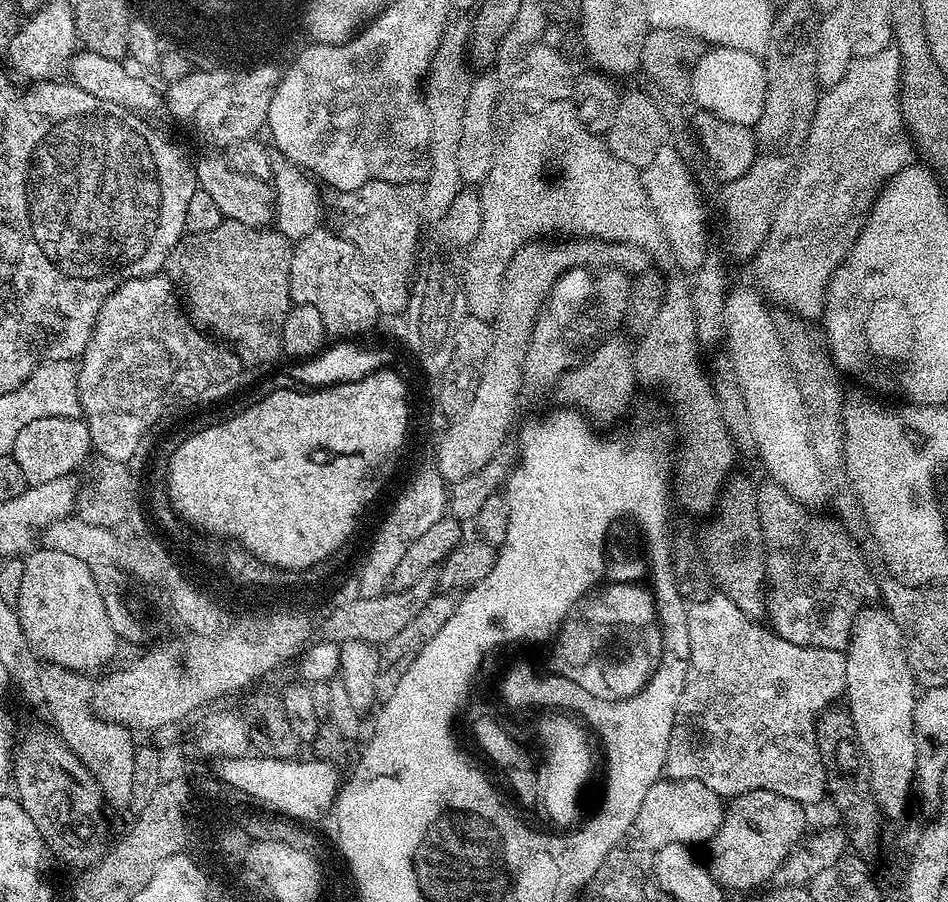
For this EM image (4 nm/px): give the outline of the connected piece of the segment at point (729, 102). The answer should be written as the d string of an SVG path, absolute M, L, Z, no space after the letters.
M712 46L697 60L692 68L692 94L696 108L712 112L726 122L738 122L752 128L762 114L766 102L766 74L761 57L737 48Z

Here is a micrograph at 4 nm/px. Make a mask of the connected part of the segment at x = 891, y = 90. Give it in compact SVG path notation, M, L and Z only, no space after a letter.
M890 46L873 56L862 56L853 59L852 65L846 70L842 82L827 89L816 101L816 113L812 119L812 125L808 136L804 140L804 147L798 157L798 163L780 197L780 203L776 206L776 216L772 219L770 234L762 242L762 246L756 251L754 265L756 264L756 280L768 292L776 292L776 300L781 309L793 314L799 314L805 318L820 318L824 315L824 295L828 293L828 283L838 266L848 256L848 252L854 246L860 229L868 220L868 213L872 210L872 204L880 195L881 188L900 173L903 168L909 167L914 160L914 145L912 137L908 134L908 128L904 125L902 110L900 109L900 55L895 46Z

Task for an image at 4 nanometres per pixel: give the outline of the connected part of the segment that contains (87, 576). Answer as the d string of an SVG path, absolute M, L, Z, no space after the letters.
M40 546L23 557L22 590L15 604L27 647L48 660L49 665L64 668L70 674L96 672L112 660L118 637L106 615L106 602L94 582L93 565Z

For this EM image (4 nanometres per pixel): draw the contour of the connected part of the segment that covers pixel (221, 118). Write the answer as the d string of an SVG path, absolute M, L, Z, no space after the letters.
M256 64L253 68L209 67L209 72L189 70L180 80L169 85L166 100L172 106L172 116L205 136L212 144L232 146L237 141L251 140L268 123L272 96L280 85L281 69L272 64Z

